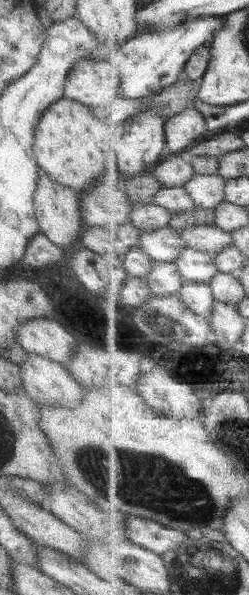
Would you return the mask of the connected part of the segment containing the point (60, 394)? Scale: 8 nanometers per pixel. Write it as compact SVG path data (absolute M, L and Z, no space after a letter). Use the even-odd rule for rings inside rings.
M30 352L21 368L23 388L39 404L71 408L85 397L83 386L62 364Z

